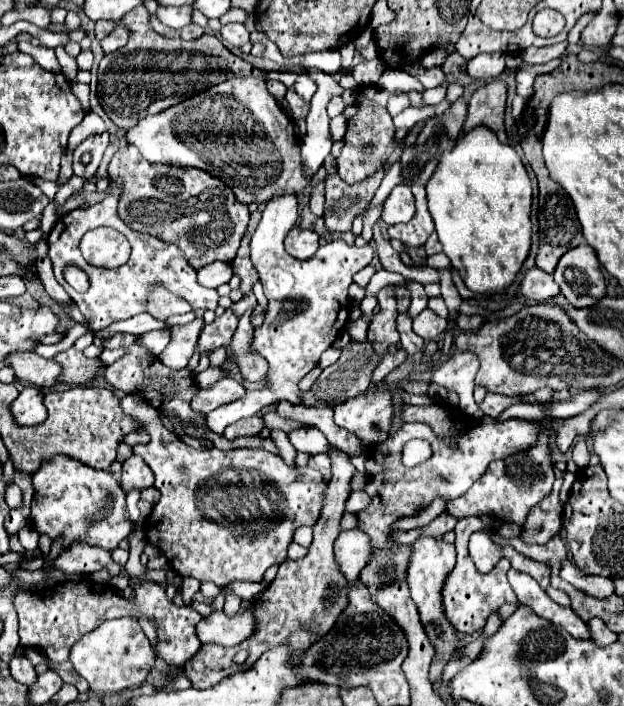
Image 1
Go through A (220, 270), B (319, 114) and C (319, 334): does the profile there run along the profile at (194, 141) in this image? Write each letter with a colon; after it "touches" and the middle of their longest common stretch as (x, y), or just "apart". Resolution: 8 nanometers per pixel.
A: apart
B: touches (301, 159)
C: touches (280, 192)

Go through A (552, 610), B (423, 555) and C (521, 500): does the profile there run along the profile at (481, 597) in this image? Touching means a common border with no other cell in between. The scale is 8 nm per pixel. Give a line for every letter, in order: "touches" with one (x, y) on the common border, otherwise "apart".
A: touches (510, 585)
B: touches (442, 590)
C: touches (468, 516)

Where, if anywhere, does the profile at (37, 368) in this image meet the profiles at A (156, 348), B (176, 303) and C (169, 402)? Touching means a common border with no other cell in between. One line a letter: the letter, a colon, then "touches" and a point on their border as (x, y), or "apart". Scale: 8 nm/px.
A: apart
B: apart
C: apart

